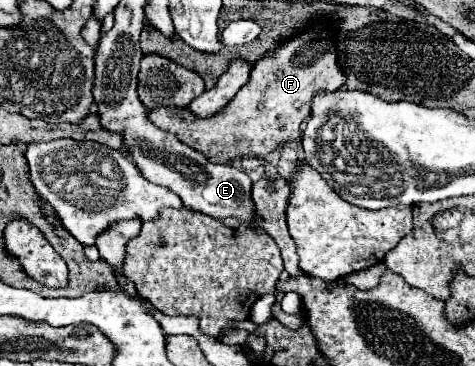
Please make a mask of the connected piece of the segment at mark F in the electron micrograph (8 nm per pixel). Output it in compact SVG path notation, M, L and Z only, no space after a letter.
M316 23L310 31L278 47L274 55L260 59L250 71L250 81L218 115L198 119L188 109L158 107L148 111L150 121L200 151L212 163L230 163L238 155L268 155L300 137L300 123L310 115L316 93L332 93L344 85L342 69L334 59L334 33L328 27Z

